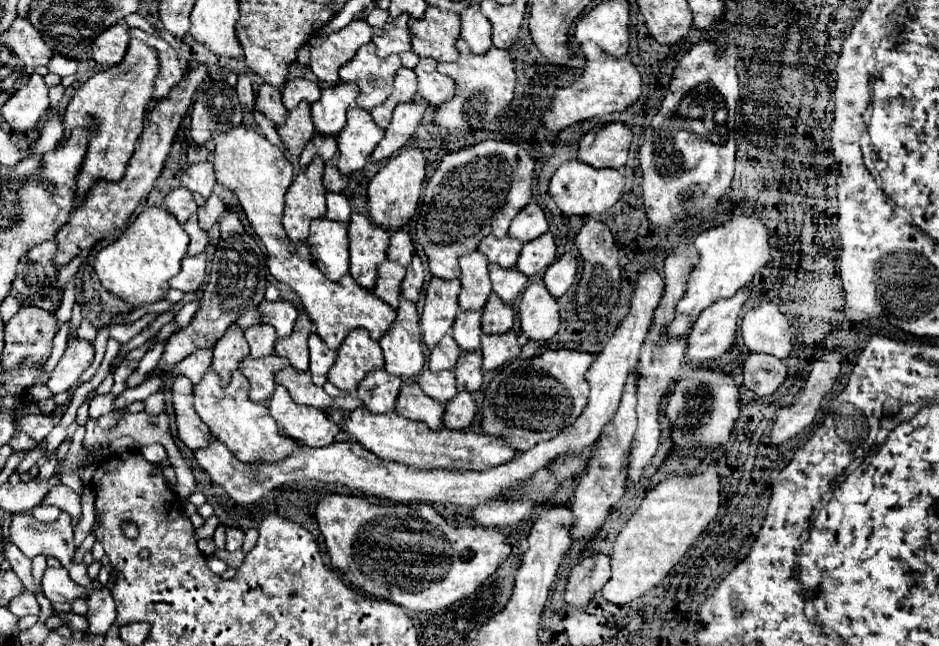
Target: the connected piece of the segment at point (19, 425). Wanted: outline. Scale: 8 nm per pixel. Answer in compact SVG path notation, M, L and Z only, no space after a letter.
M30 414L30 416L20 416L16 420L16 430L18 432L26 432L30 438L34 438L36 442L44 440L50 430L52 430L52 420L48 416L42 416L42 414Z

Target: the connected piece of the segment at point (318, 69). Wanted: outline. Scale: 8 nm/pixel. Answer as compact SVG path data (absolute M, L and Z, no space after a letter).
M352 20L348 28L342 28L338 32L328 34L322 44L312 48L310 56L310 68L312 72L328 82L338 82L338 70L346 62L350 62L356 54L356 50L364 44L368 44L374 36L374 28L364 20Z

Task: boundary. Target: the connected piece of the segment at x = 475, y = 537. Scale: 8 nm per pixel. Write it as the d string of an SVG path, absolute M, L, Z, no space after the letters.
M324 494L316 506L316 520L332 566L342 572L354 590L390 600L412 612L440 610L470 596L510 554L510 542L498 530L482 526L454 528L426 502L378 506L360 496Z

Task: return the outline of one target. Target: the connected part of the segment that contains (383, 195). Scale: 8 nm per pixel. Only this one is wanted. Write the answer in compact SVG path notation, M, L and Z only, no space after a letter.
M410 146L410 148L402 148L398 152L398 156L390 158L386 162L386 166L372 178L370 186L368 186L368 208L370 208L370 216L376 224L386 226L386 228L398 228L404 226L416 210L418 198L420 198L420 188L426 176L426 156L424 150L418 146Z

